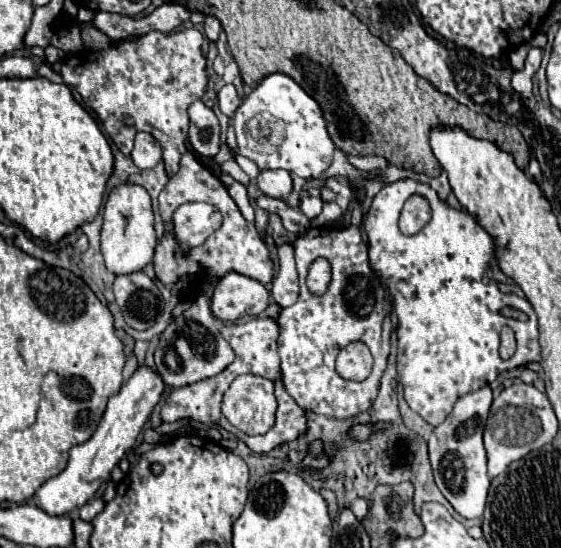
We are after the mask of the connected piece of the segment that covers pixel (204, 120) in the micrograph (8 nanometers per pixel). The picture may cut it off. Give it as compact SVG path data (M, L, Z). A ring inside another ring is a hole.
M201 100L189 106L189 142L201 156L215 156L219 152L219 120L211 108Z

